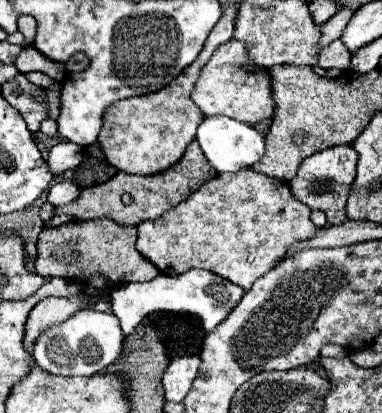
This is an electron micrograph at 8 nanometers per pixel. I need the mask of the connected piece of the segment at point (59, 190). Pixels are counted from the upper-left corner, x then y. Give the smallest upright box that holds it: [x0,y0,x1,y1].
[47,180,81,206]

